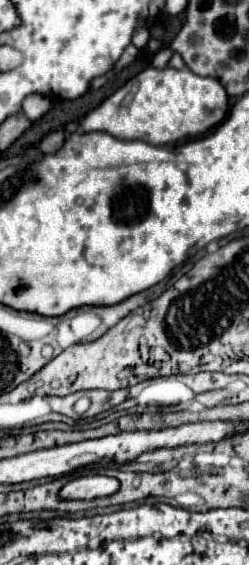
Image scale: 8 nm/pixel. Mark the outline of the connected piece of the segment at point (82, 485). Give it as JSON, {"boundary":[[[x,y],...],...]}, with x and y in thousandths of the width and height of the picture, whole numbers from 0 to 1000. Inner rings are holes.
{"boundary":[[[345,841],[345,844],[305,844],[273,851],[241,880],[249,883],[378,883],[378,880],[434,880],[458,876],[482,865],[482,851],[466,844],[434,841]]]}

